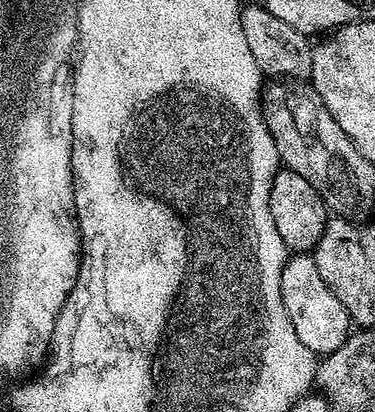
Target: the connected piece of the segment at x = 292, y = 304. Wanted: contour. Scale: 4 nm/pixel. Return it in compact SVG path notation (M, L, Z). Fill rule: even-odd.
M294 253L287 258L286 267L282 270L280 293L284 301L284 309L288 313L288 321L292 321L292 329L296 329L296 337L300 337L302 344L309 351L313 351L315 356L328 356L336 349L340 349L340 345L346 343L346 337L352 331L350 315L344 309L344 305L340 305L336 293L332 293L332 289L328 289L328 285L324 285L324 277L320 277L320 269L316 269L313 254Z

